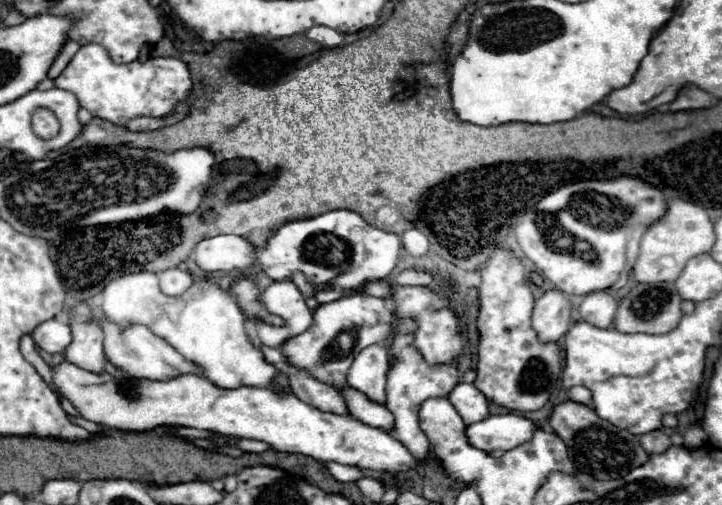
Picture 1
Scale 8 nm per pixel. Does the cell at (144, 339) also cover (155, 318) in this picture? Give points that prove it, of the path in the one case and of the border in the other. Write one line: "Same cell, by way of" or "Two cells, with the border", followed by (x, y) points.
Two cells, with the border (119, 328), (126, 329), (135, 325), (146, 326), (146, 328), (150, 329), (150, 332), (153, 332), (158, 338), (163, 338), (172, 347)

